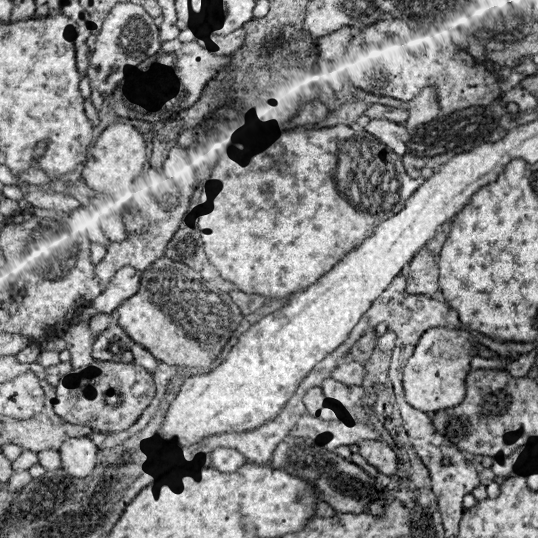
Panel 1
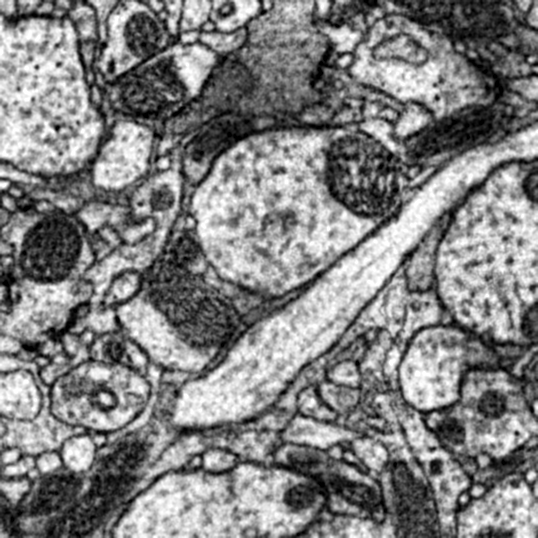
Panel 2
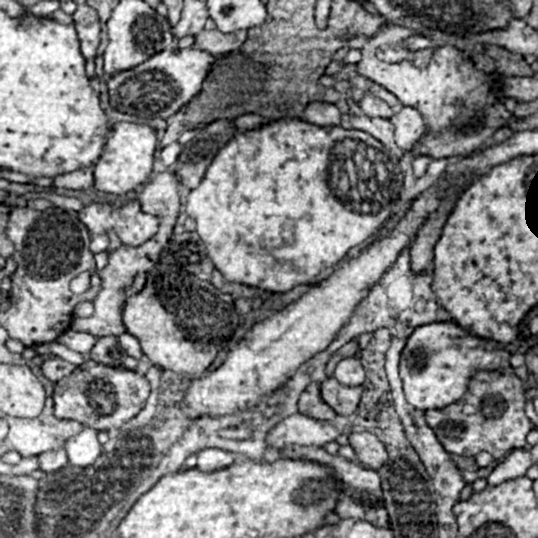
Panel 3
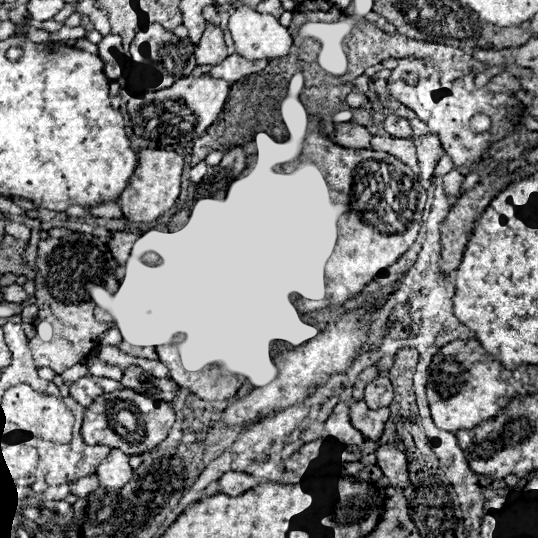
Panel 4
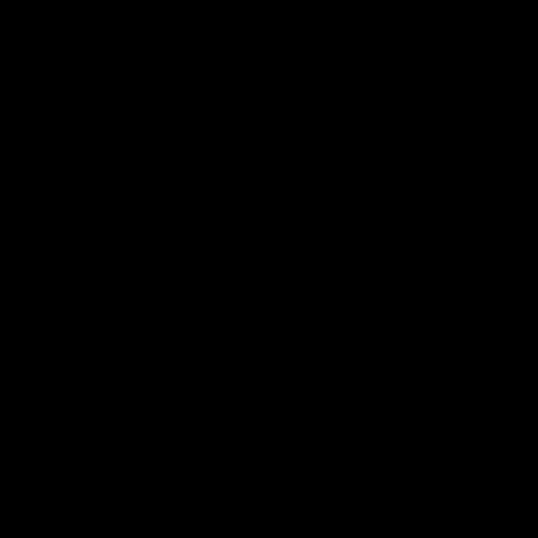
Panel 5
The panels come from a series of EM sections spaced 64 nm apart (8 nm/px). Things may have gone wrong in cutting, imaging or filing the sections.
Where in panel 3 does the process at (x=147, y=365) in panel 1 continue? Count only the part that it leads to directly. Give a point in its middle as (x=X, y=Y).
(x=131, y=346)

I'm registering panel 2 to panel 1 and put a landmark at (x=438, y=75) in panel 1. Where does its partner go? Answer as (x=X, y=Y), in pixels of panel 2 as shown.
(x=433, y=77)

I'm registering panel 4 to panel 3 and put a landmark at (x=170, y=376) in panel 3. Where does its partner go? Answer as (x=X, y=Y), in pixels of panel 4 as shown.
(x=197, y=401)

